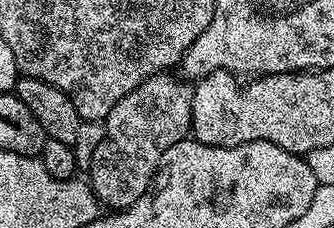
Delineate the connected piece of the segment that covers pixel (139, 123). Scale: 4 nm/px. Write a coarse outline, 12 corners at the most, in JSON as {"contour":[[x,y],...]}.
{"contour":[[154,74],[116,103],[88,166],[103,206],[150,188],[191,132],[193,88]]}

